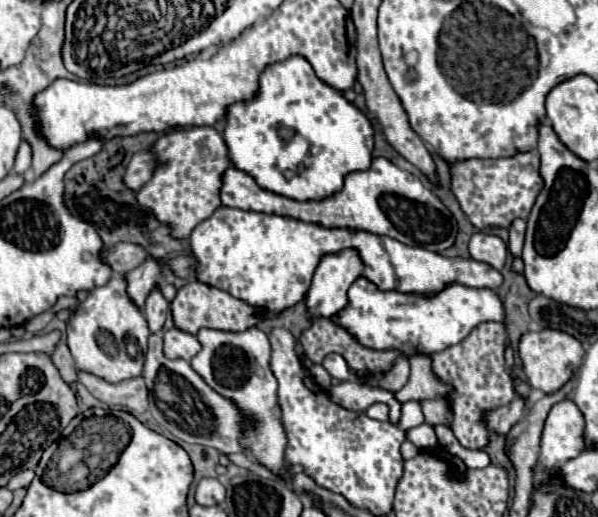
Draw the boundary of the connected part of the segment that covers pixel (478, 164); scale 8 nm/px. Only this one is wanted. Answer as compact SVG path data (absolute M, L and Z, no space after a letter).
M518 153L518 157L508 159L470 159L450 165L452 173L452 191L470 219L478 229L484 227L510 227L510 223L520 217L526 219L538 189L542 189L542 177L538 173L538 153Z

